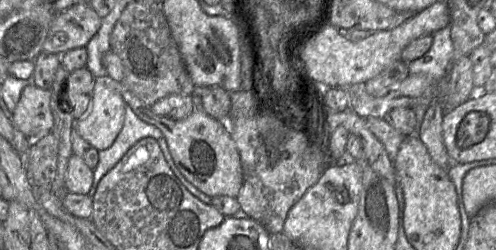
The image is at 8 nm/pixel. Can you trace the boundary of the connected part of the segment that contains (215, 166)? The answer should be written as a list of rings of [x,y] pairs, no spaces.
[[[105,75],[104,79],[109,88],[121,94],[125,104],[130,106],[141,120],[161,130],[176,167],[187,181],[211,198],[218,195],[237,197],[242,186],[240,156],[231,134],[220,120],[209,116],[204,110],[193,110],[190,115],[181,120],[156,115],[121,82],[108,75]]]

